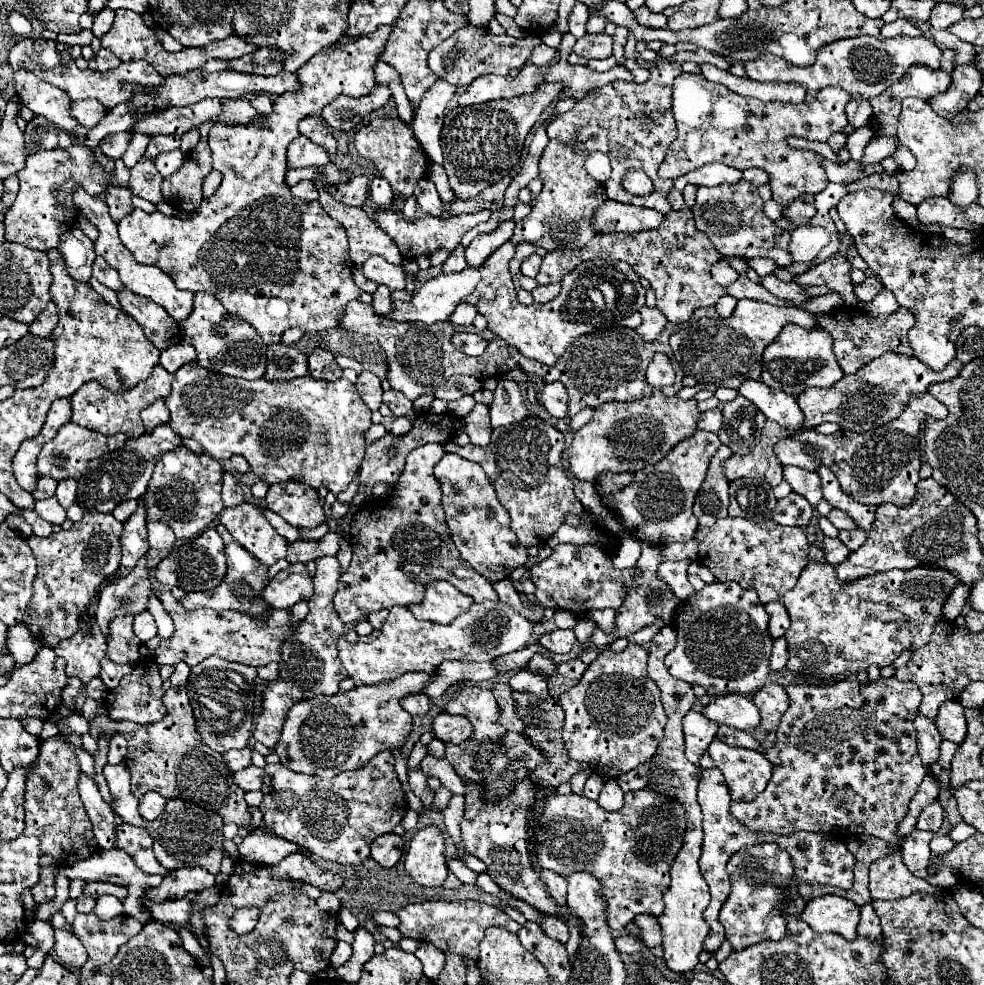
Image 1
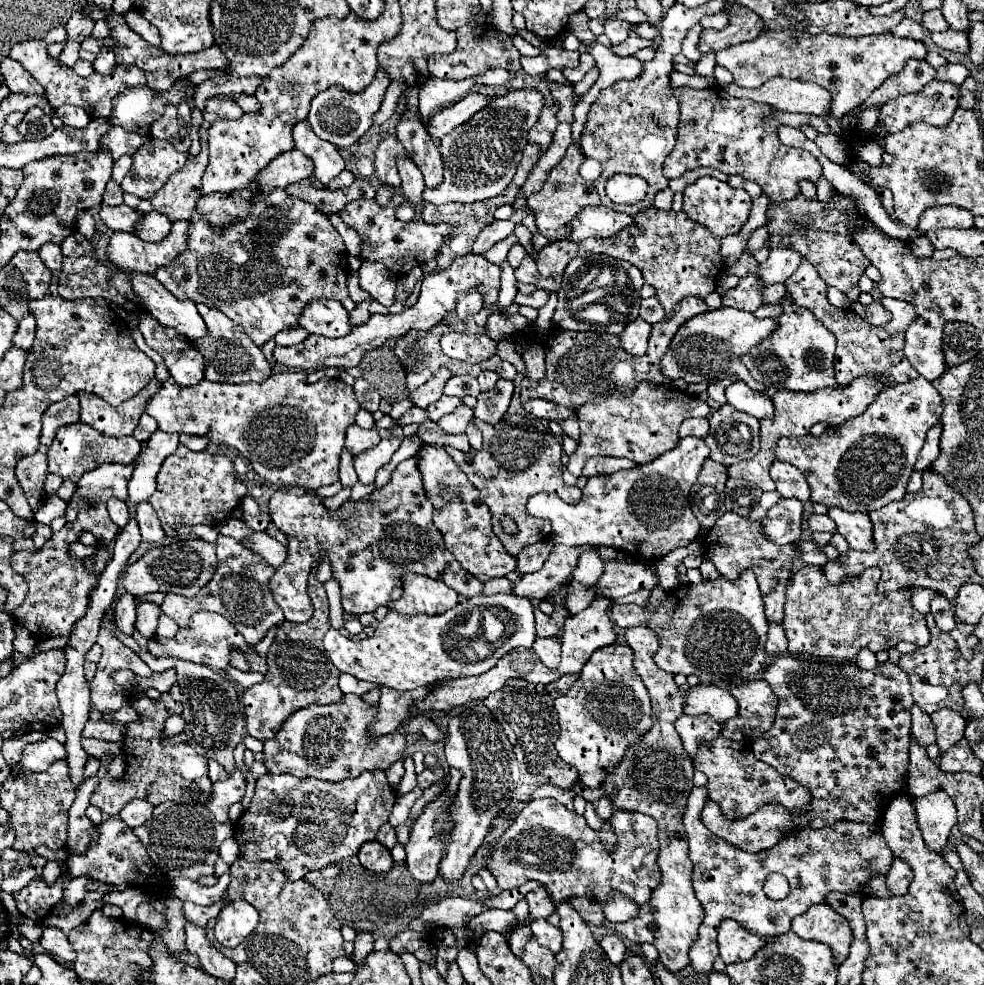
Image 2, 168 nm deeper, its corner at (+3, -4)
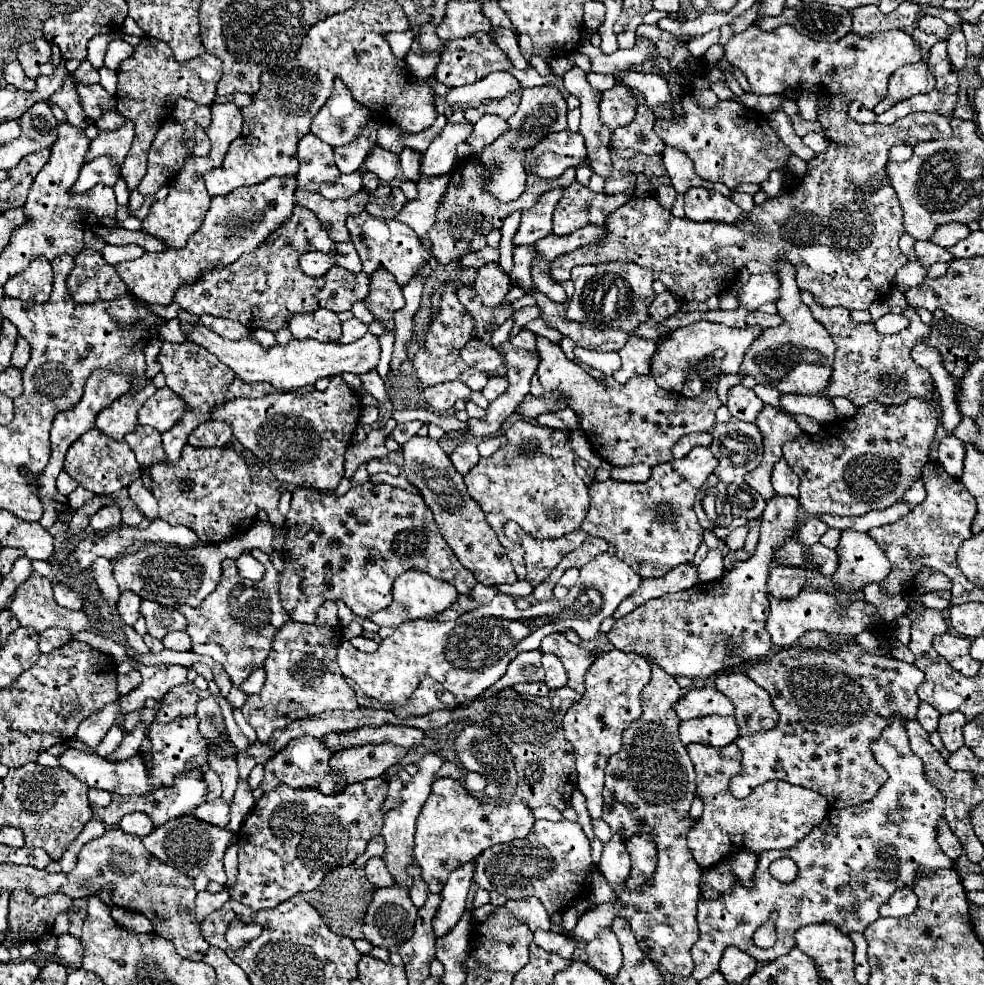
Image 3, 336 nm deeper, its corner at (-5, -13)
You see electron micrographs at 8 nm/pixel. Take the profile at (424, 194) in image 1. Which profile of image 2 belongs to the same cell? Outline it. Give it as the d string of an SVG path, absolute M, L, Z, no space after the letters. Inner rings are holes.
M402 159L398 165L398 173L402 177L402 191L404 191L404 197L408 199L408 203L412 203L414 207L422 207L424 205L422 193L424 193L426 185L424 185L420 169L410 159Z

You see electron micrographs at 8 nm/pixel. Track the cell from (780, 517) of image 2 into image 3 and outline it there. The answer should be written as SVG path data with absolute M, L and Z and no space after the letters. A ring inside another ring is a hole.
M774 496L766 500L760 542L750 560L736 562L734 568L716 582L696 584L694 588L648 600L614 622L612 630L606 634L608 642L622 652L652 658L652 662L670 676L688 676L692 680L710 678L728 668L746 670L746 664L764 658L772 648L770 634L766 632L766 580L772 564L772 550L796 534L798 508L800 504L792 496Z

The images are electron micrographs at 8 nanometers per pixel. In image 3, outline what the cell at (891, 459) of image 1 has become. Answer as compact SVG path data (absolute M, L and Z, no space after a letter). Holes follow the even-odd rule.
M912 398L902 406L882 406L872 402L858 408L850 418L836 418L834 422L822 424L816 434L802 434L798 440L784 442L784 458L800 478L800 506L812 516L826 512L836 516L864 516L870 510L884 510L900 502L904 492L920 478L920 470L928 462L936 426L938 410L934 408L934 400L924 402L922 398Z

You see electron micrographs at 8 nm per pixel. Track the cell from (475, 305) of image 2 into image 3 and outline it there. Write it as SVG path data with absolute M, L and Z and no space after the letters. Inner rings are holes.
M488 262L482 268L478 268L474 290L480 294L484 306L498 306L506 298L510 286L510 276L504 270L500 270L500 264Z

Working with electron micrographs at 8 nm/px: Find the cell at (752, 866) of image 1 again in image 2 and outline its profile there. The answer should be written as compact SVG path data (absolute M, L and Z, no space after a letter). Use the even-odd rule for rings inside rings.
M724 919L718 929L718 947L720 957L726 965L746 961L754 957L754 953L764 947L764 937L758 937L754 933L748 933L746 927L742 927L738 921Z

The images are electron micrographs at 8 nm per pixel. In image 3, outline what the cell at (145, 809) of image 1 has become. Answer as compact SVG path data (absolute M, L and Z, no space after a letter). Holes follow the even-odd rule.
M128 814L120 820L120 830L124 830L126 834L134 834L134 836L144 836L148 832L154 830L152 826L152 820L146 816L146 814Z

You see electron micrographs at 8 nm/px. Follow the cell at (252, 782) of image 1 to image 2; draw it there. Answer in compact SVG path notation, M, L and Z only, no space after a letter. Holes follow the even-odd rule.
M239 743L234 750L235 771L226 779L226 781L216 781L214 789L212 789L212 797L210 803L206 805L212 815L216 817L216 821L226 823L228 821L228 807L232 803L242 801L244 791L246 791L246 779L242 777L242 767L244 767L244 753L246 747L243 743Z

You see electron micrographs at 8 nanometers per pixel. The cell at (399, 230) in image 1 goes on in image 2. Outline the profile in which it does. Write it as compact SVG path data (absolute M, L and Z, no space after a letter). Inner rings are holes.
M395 193L388 205L380 205L376 199L364 199L364 201L352 201L350 205L346 205L346 209L340 211L342 221L352 229L356 229L364 241L362 257L368 261L384 263L396 275L406 275L410 269L418 267L420 263L436 259L440 247L454 231L452 225L446 223L438 223L438 225L428 225L424 221L402 223L400 219L396 219L395 212L404 201L405 197L402 194Z

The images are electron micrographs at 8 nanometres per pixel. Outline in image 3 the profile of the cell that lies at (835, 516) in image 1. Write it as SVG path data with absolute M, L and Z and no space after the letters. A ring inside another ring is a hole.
M810 516L810 518L806 518L806 520L802 520L802 522L798 524L798 528L796 528L796 538L798 538L800 544L812 546L812 544L816 544L816 542L820 540L820 536L822 536L826 530L828 530L828 526L826 526L820 518Z

